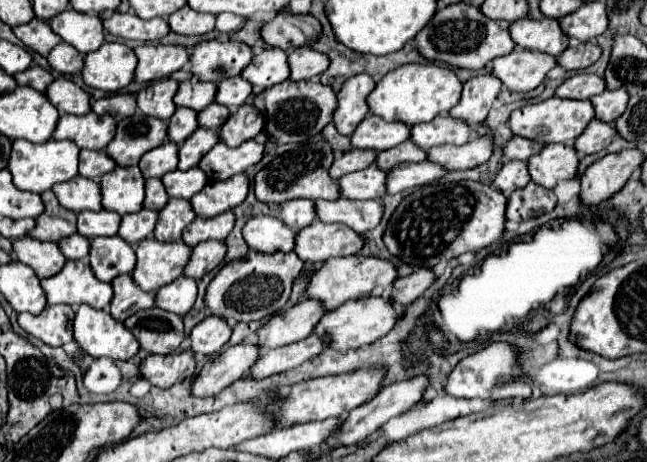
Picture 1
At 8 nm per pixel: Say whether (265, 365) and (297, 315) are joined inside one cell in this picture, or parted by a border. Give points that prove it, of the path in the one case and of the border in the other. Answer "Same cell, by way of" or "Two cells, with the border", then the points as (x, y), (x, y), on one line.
Two cells, with the border (260, 350), (288, 346), (288, 344), (305, 340), (310, 334), (314, 333)

